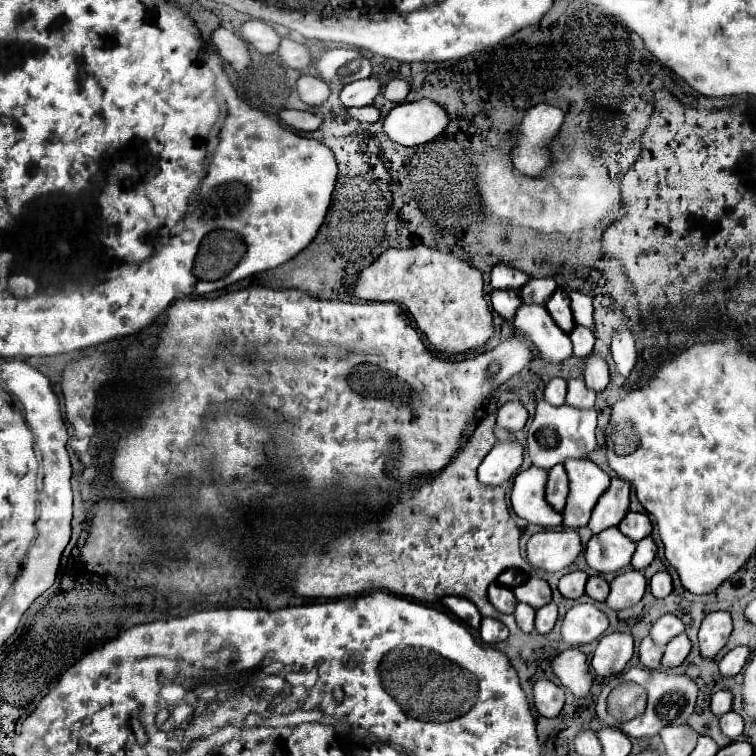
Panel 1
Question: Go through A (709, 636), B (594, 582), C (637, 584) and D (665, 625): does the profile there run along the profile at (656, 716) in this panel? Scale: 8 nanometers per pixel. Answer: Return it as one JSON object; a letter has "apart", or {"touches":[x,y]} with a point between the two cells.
{"A":"apart","B":"apart","C":"apart","D":"apart"}

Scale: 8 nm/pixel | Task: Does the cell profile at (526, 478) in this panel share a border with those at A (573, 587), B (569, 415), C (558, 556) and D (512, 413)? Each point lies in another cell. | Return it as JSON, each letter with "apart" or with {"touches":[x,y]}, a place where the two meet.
{"A":"apart","B":{"touches":[540,466]},"C":{"touches":[552,528]},"D":"apart"}

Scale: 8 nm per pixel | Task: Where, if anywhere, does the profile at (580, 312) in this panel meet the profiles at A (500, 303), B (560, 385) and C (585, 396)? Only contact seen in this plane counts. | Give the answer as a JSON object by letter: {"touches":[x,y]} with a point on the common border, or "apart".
{"A":"apart","B":"apart","C":"apart"}

